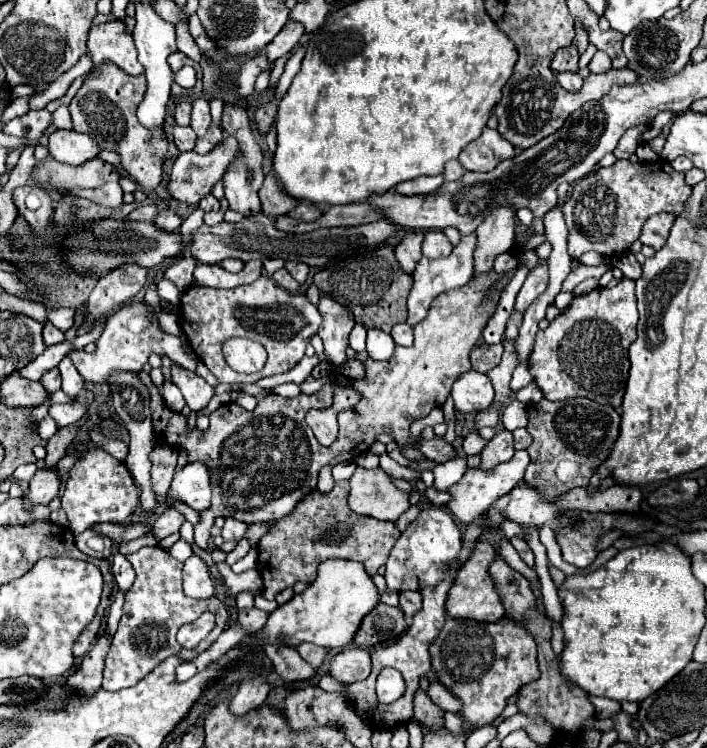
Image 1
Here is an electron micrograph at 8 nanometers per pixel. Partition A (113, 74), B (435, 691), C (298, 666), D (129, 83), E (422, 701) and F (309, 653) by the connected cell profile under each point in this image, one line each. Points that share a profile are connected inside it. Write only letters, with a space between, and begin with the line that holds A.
A D
B
C
E
F

